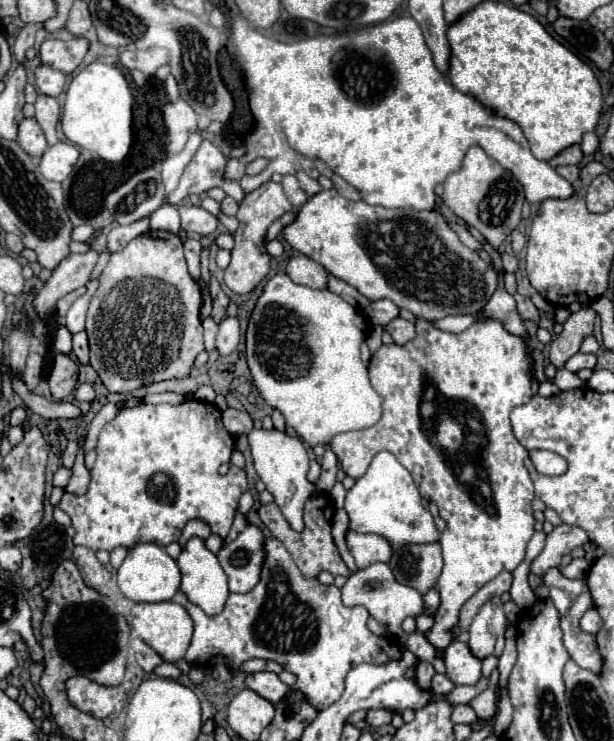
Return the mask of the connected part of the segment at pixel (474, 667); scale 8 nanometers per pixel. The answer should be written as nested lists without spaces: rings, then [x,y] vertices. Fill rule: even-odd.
[[[453,641],[445,653],[443,661],[447,665],[447,677],[455,685],[475,685],[481,677],[481,661],[471,655],[467,643]]]

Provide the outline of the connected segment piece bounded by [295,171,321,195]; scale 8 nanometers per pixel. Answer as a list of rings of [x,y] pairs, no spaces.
[[[297,171],[295,175],[297,175],[297,179],[299,179],[299,185],[307,191],[307,195],[315,195],[315,193],[319,193],[319,191],[321,191],[319,183],[317,183],[315,179],[311,179],[305,171]]]

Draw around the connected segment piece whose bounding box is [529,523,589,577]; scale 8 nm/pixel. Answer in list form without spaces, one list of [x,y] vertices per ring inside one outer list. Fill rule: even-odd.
[[[557,525],[549,535],[547,535],[547,543],[545,549],[531,561],[529,571],[543,577],[551,567],[557,567],[563,559],[563,555],[569,555],[575,547],[581,547],[589,541],[587,533],[581,527],[573,527],[573,525]]]

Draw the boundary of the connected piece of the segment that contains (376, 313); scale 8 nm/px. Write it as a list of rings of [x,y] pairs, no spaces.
[[[381,299],[381,301],[373,301],[373,303],[365,309],[365,315],[367,315],[367,319],[369,319],[373,325],[385,327],[391,319],[397,319],[397,317],[399,317],[399,307],[397,307],[393,301]]]

